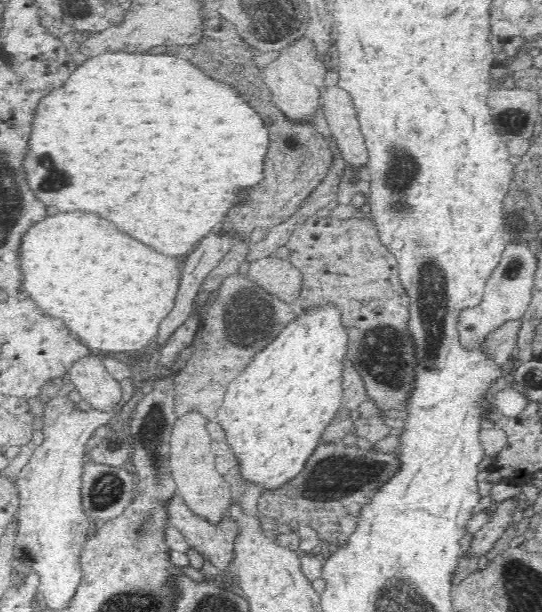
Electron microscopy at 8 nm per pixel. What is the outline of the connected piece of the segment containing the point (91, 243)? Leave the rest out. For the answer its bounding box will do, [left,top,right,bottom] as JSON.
[16,211,180,354]

